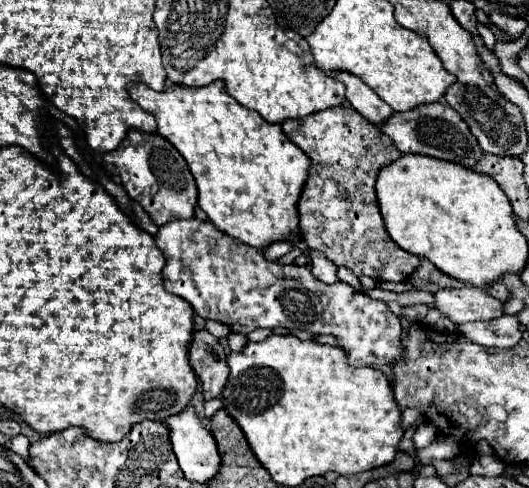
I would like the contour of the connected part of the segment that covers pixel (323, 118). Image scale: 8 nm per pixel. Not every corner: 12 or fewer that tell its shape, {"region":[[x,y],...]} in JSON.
{"region":[[351,106],[285,120],[311,160],[299,230],[335,266],[407,280],[377,172],[401,156]]}

